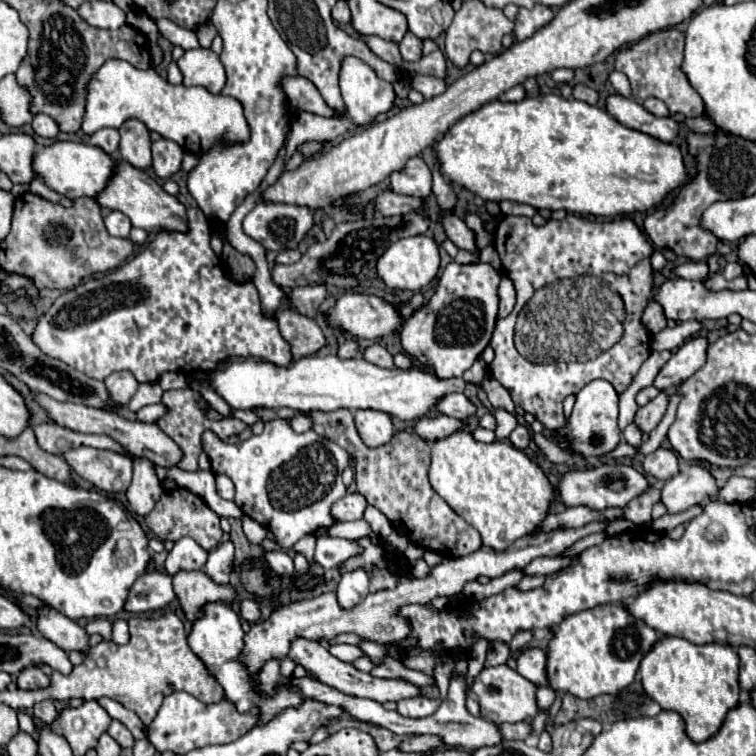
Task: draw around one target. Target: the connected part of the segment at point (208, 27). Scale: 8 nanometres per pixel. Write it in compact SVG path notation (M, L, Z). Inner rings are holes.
M202 24L202 26L196 30L196 34L198 34L200 46L202 46L202 48L210 48L210 44L212 44L212 40L214 40L214 26L212 26L212 24Z

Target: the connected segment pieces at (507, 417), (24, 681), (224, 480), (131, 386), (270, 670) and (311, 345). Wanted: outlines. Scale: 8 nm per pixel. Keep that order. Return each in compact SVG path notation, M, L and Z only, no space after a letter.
M498 408L494 412L494 416L496 416L496 430L494 430L494 434L496 434L498 440L506 440L508 434L518 426L518 420L510 412L506 412L502 408Z
M38 666L24 668L18 676L18 688L22 690L38 690L50 686L50 676L46 676Z
M216 476L216 488L224 500L234 500L234 484L228 476Z
M126 370L110 374L104 380L104 384L106 384L106 390L110 394L110 400L116 402L116 404L122 404L122 406L126 406L126 402L134 396L134 392L138 388L136 378L130 372L126 372Z
M272 658L270 662L264 664L264 668L260 670L260 676L256 680L256 688L260 692L266 692L270 694L278 682L278 676L280 676L280 658Z
M282 308L276 314L282 336L290 342L294 360L302 356L314 356L326 346L326 338L320 330L320 326L302 314L298 314L294 308Z

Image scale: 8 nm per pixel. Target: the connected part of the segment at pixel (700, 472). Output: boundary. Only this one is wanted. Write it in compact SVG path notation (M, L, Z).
M688 466L674 478L666 480L662 488L662 504L668 514L678 514L694 504L704 502L716 492L716 482L712 474L702 466Z

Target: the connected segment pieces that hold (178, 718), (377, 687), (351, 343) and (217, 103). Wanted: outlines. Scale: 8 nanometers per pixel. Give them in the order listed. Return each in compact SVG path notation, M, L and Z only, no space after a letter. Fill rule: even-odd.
M174 692L164 698L156 718L148 726L148 740L154 744L158 752L170 750L174 754L186 754L202 746L234 742L242 734L252 730L258 718L260 718L260 712L256 708L246 714L238 714L234 706L226 700L220 700L218 704L204 704L188 692Z
M298 638L298 642L292 642L290 644L290 654L288 654L296 664L304 666L306 672L314 674L322 684L330 686L330 688L336 688L336 690L342 690L344 694L354 694L358 698L370 698L370 700L376 700L376 702L386 702L386 700L404 700L404 698L416 698L416 696L422 696L420 688L416 684L410 684L406 680L380 680L380 678L374 678L370 674L364 674L360 670L356 670L352 664L346 664L338 658L334 658L320 642L310 642L306 638Z
M346 340L346 342L338 348L338 356L340 356L340 358L354 358L354 356L358 356L358 352L360 352L360 346L358 346L356 340Z
M108 60L88 84L82 132L92 134L106 126L120 128L130 118L144 122L148 130L158 132L162 138L174 140L184 152L194 152L196 156L206 154L216 144L234 146L250 138L250 126L244 118L242 104L236 98L210 94L200 86L174 86L156 74L154 68L138 70L124 60Z

